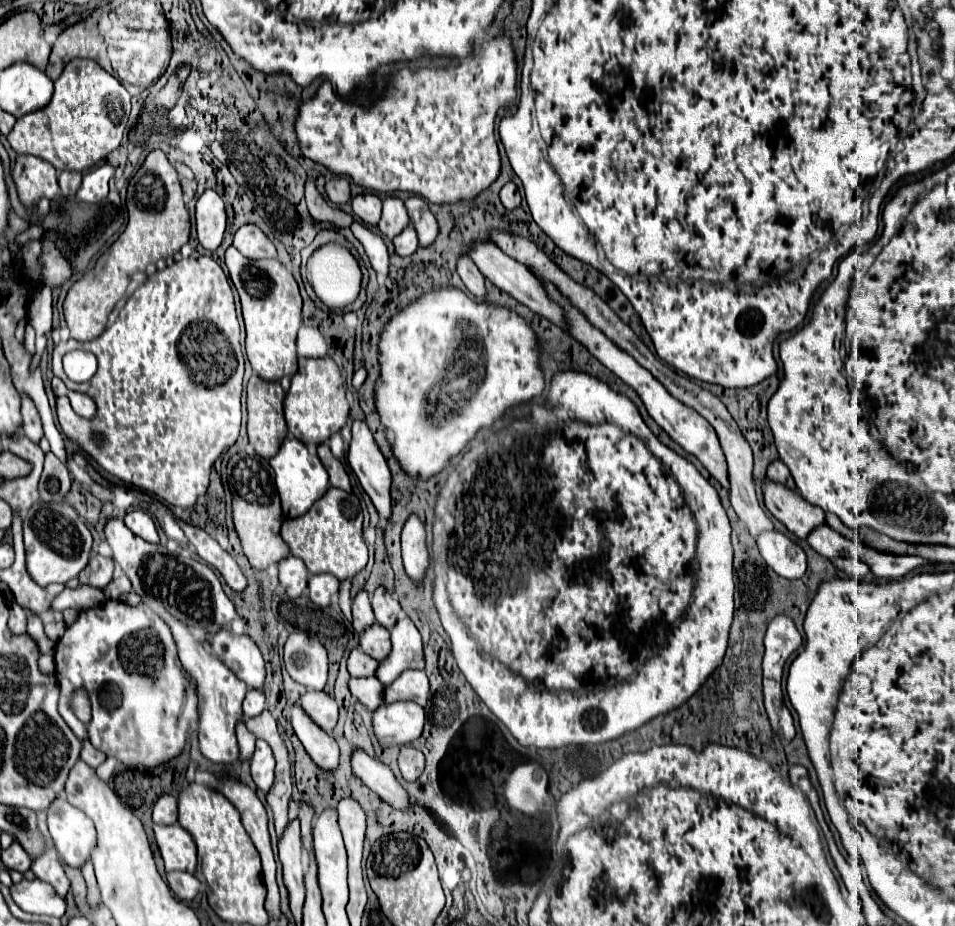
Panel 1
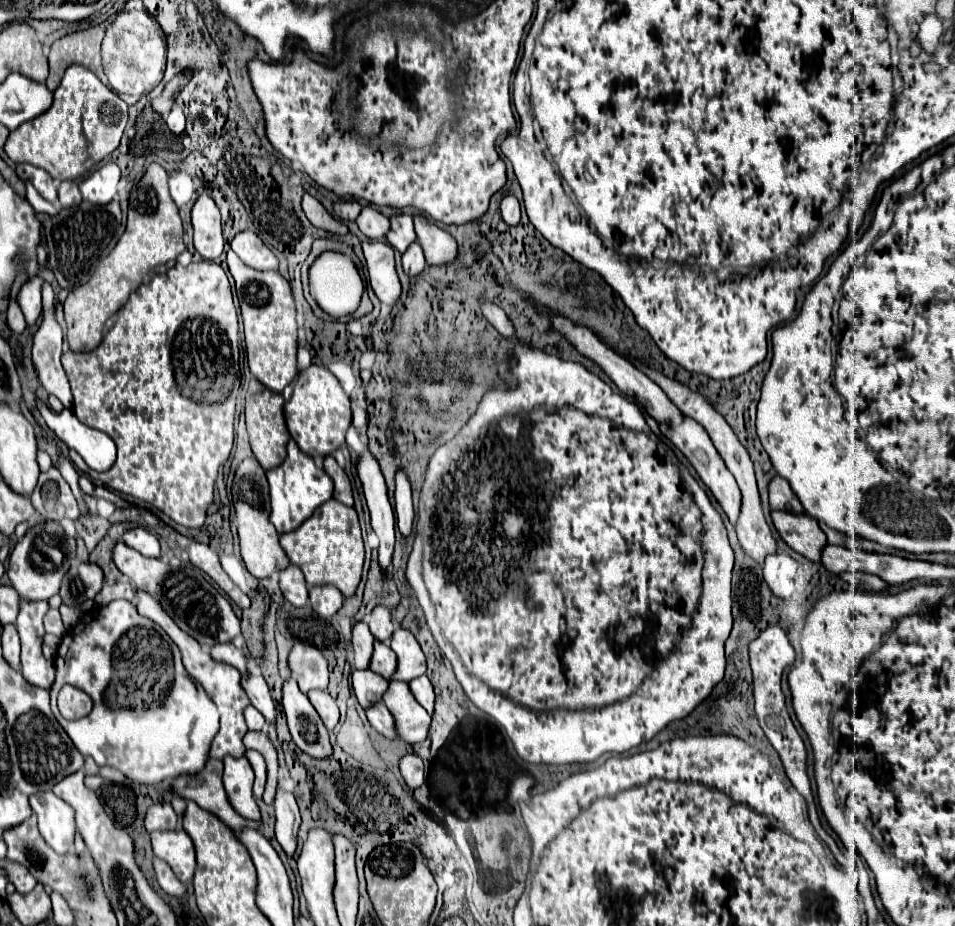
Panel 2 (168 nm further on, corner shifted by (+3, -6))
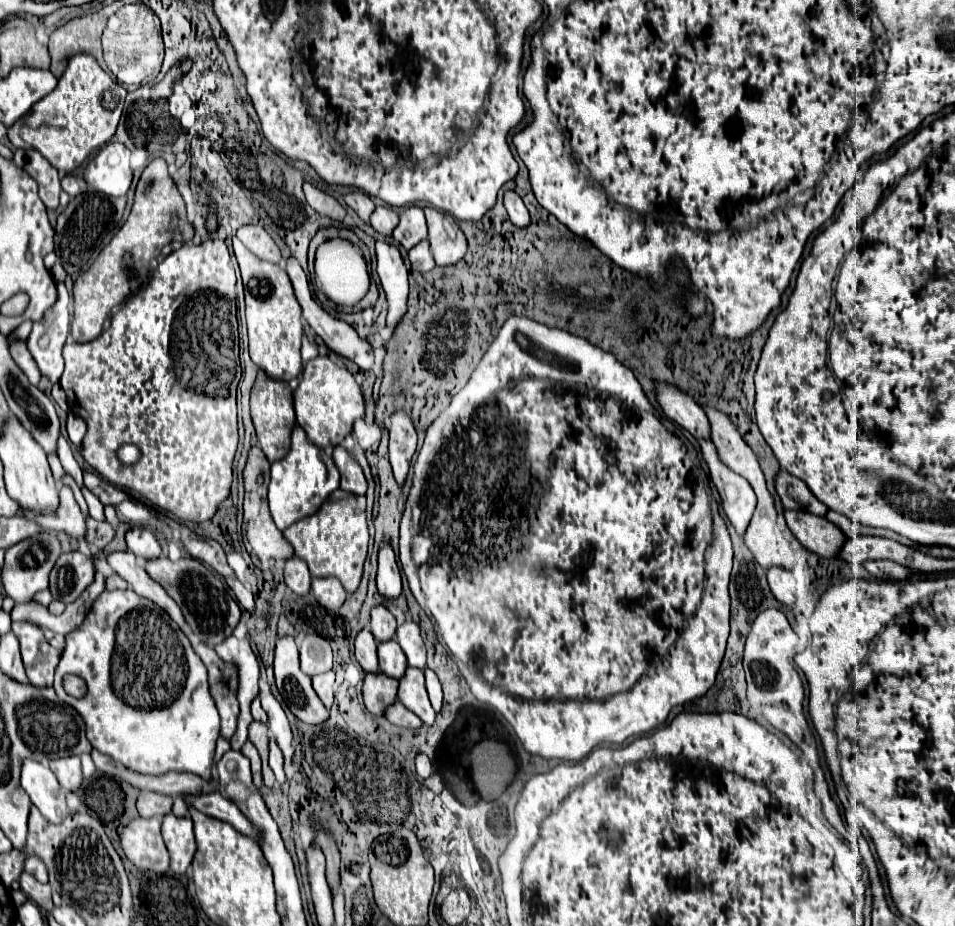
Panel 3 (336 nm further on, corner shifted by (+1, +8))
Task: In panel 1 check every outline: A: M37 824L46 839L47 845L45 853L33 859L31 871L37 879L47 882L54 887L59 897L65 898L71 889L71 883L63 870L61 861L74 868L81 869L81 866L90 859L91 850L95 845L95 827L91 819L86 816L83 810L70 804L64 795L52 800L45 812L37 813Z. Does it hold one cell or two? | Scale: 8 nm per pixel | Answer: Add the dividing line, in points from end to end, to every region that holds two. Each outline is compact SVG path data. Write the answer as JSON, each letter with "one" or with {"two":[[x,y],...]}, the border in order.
{"A":{"two":[[45,812],[46,830],[61,860]]}}

